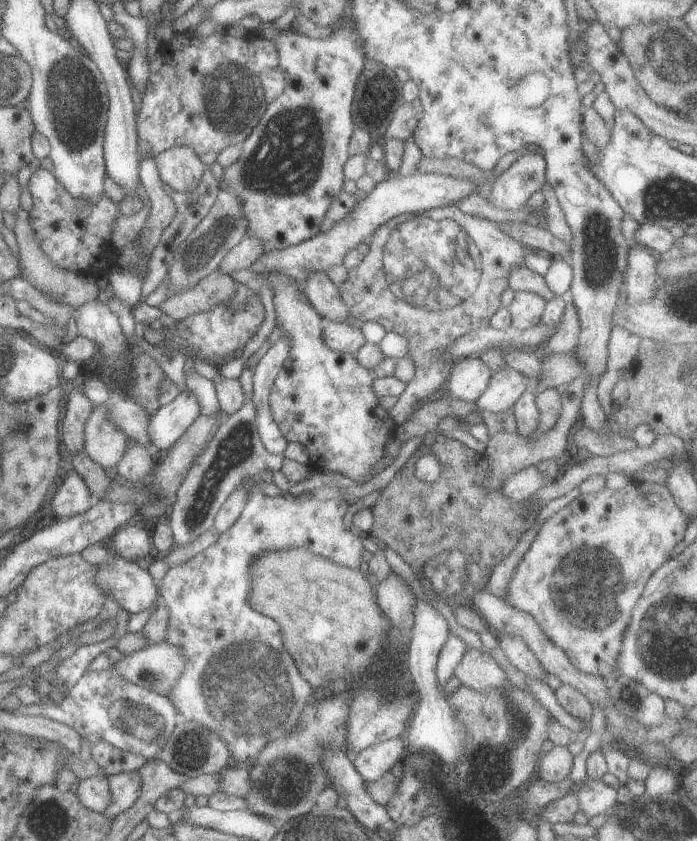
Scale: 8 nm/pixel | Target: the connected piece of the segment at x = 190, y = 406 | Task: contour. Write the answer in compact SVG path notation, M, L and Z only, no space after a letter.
M189 390L178 392L173 400L160 405L150 416L148 439L158 458L200 414L198 398Z

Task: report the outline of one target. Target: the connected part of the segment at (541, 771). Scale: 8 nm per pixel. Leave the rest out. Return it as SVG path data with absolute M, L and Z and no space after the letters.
M551 746L550 750L541 753L535 767L535 776L546 783L562 781L573 766L572 758L567 746Z

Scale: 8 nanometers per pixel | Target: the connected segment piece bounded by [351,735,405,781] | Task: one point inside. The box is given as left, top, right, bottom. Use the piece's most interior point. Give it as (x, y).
(374, 761)

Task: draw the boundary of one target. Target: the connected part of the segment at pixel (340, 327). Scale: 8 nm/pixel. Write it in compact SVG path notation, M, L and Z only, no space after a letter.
M333 321L325 322L325 326L321 329L321 338L329 350L352 355L366 342L357 325Z

